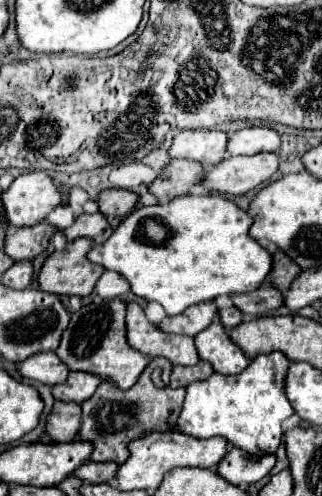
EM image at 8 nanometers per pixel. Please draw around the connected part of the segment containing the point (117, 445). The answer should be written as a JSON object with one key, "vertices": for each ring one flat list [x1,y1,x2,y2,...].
{"vertices":[[151,360,137,384,127,392,119,392,119,388,111,388,111,384,101,382,95,394,81,404,83,424,79,428,79,440,87,440,93,444,91,460,93,462,117,462,123,464,127,460,127,444,139,436,147,436,149,432,167,432,175,430,175,420,183,408,185,390,173,390,169,384,157,386,153,382,155,370,169,370,169,360]]}

